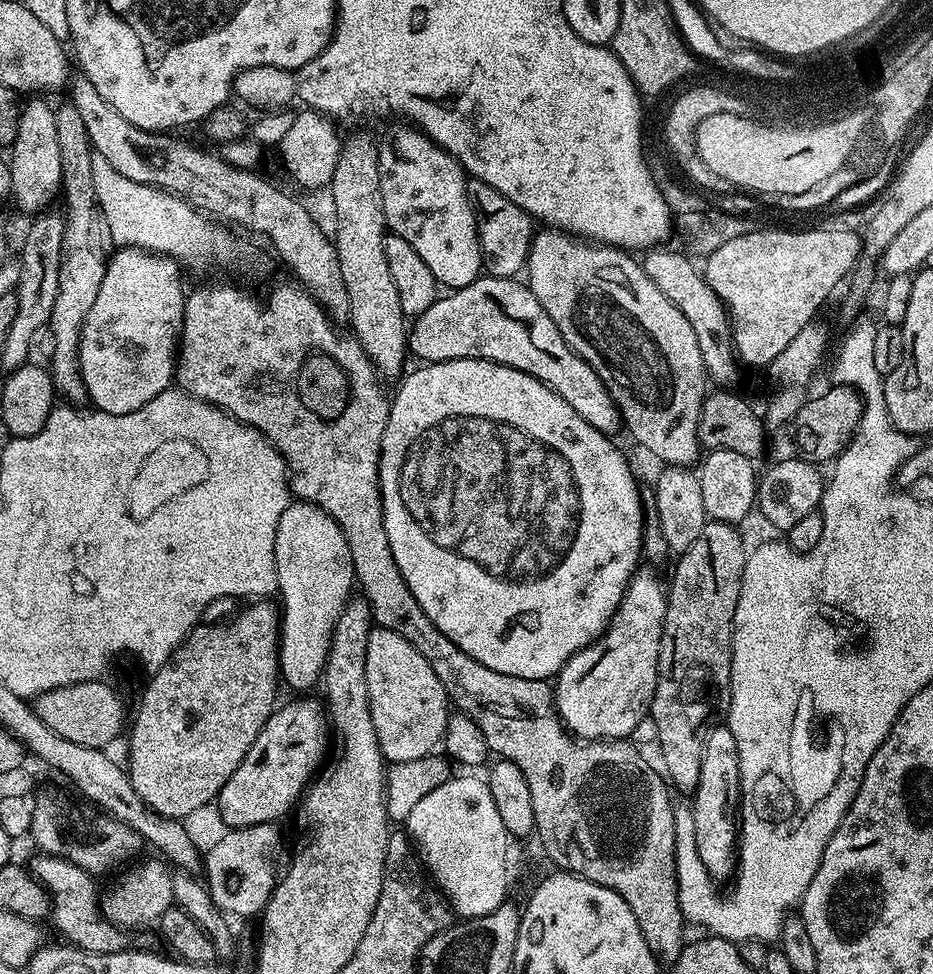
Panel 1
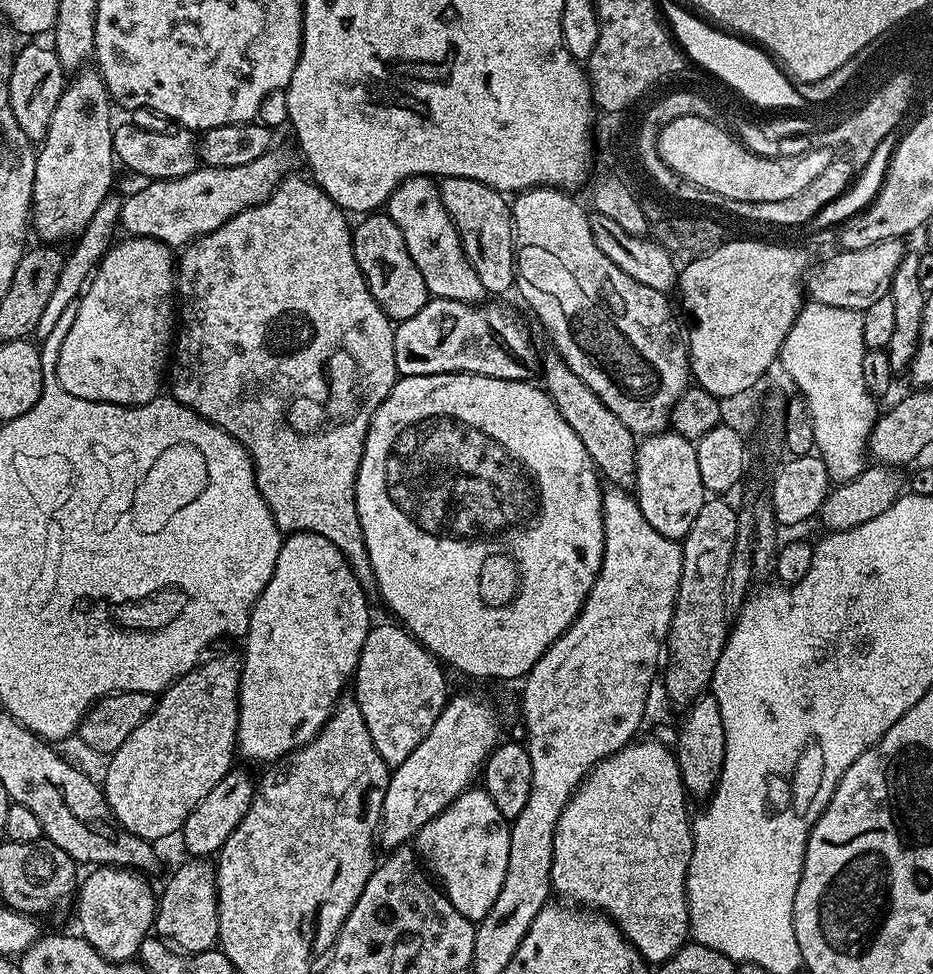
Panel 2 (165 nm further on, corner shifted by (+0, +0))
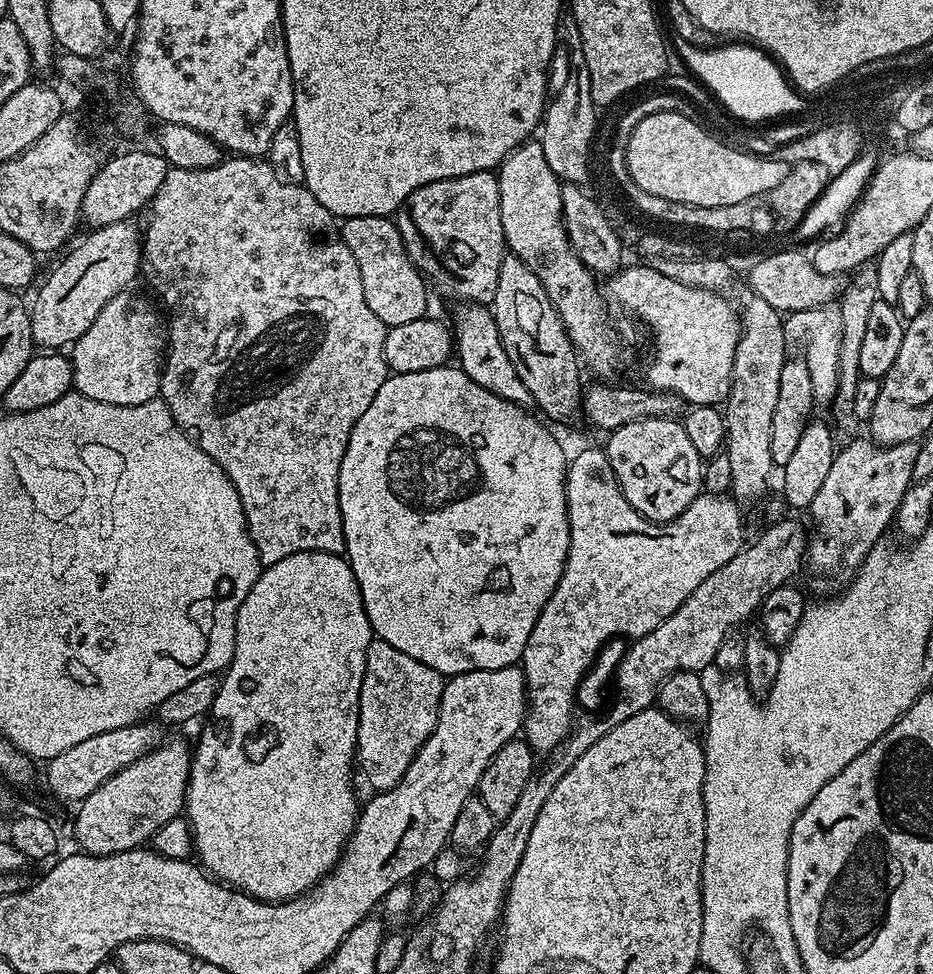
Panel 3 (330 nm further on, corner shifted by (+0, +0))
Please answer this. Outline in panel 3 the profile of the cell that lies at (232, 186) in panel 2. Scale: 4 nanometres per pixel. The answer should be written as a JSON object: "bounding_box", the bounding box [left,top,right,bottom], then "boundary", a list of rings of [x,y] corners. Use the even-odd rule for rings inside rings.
{"bounding_box":[31,220,143,350],"boundary":[[[123,220],[89,231],[88,236],[49,274],[41,286],[34,302],[31,301],[31,336],[33,343],[46,350],[58,350],[74,344],[90,328],[94,319],[102,312],[102,307],[120,292],[131,287],[132,280],[141,275],[140,255],[143,252],[142,232],[137,221]]]}

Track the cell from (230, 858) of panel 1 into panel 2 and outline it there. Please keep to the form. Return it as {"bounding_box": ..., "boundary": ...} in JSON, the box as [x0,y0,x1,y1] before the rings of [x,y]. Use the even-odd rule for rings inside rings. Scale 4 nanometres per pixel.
{"bounding_box":[155,858,220,954],"boundary":[[[188,858],[171,874],[173,876],[169,878],[164,893],[160,892],[158,896],[155,935],[165,942],[171,942],[184,954],[213,951],[214,945],[220,939],[215,867],[203,859]]]}

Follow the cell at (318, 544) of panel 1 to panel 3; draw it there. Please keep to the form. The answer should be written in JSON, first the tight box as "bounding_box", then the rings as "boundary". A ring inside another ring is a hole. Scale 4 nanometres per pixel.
{"bounding_box":[184,552,373,902],"boundary":[[[299,552],[290,554],[290,558],[282,558],[282,562],[267,565],[254,582],[250,594],[246,594],[246,602],[238,606],[232,662],[223,673],[212,711],[206,717],[208,725],[201,730],[200,741],[194,744],[188,784],[184,788],[184,812],[192,828],[195,859],[217,881],[246,892],[256,900],[283,902],[311,892],[339,862],[345,844],[356,829],[358,803],[352,789],[352,768],[354,772],[362,678],[366,674],[366,654],[373,639],[370,618],[366,618],[362,602],[362,590],[358,590],[358,578],[354,578],[354,570],[347,559],[334,552]]]}

